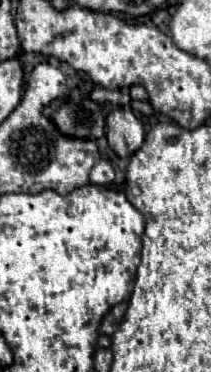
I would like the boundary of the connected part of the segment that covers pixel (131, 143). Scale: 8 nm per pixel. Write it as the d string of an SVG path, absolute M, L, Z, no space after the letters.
M118 108L110 112L106 118L106 138L108 146L120 158L128 158L142 146L144 140L142 122L132 114L132 110Z

